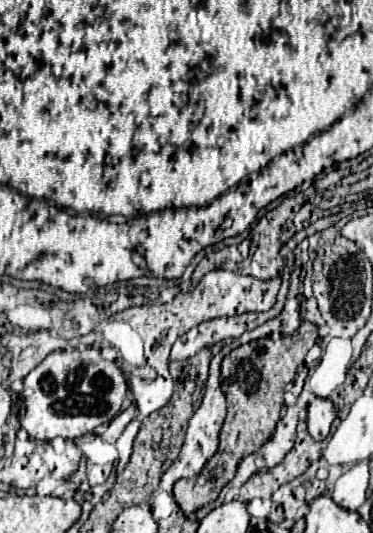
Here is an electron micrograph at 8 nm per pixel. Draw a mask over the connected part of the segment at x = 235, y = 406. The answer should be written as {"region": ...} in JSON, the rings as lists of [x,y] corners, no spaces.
{"region":[[[303,322],[301,328],[293,334],[293,336],[281,336],[281,338],[261,338],[261,340],[253,340],[249,344],[243,344],[235,350],[231,350],[223,362],[221,362],[221,390],[227,398],[227,418],[223,422],[223,428],[221,428],[221,434],[219,434],[219,450],[215,452],[215,456],[211,460],[207,460],[207,464],[203,466],[201,474],[199,476],[193,476],[193,478],[183,478],[183,480],[177,480],[175,486],[173,486],[173,494],[175,494],[175,500],[179,504],[179,508],[185,512],[185,514],[191,514],[191,512],[197,512],[199,508],[203,508],[205,504],[213,502],[221,488],[235,476],[235,470],[239,466],[239,462],[247,456],[247,454],[253,454],[257,452],[265,440],[271,438],[277,422],[279,422],[279,412],[281,412],[281,406],[283,406],[283,392],[285,392],[285,386],[289,382],[293,382],[295,378],[295,372],[297,368],[303,364],[305,360],[305,354],[307,350],[317,342],[317,326],[311,324],[311,322]]]}

